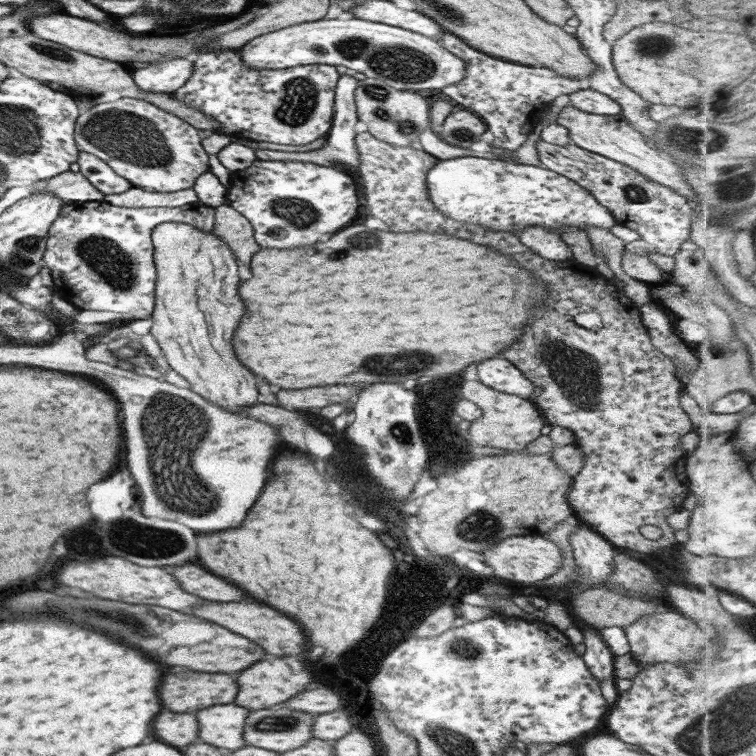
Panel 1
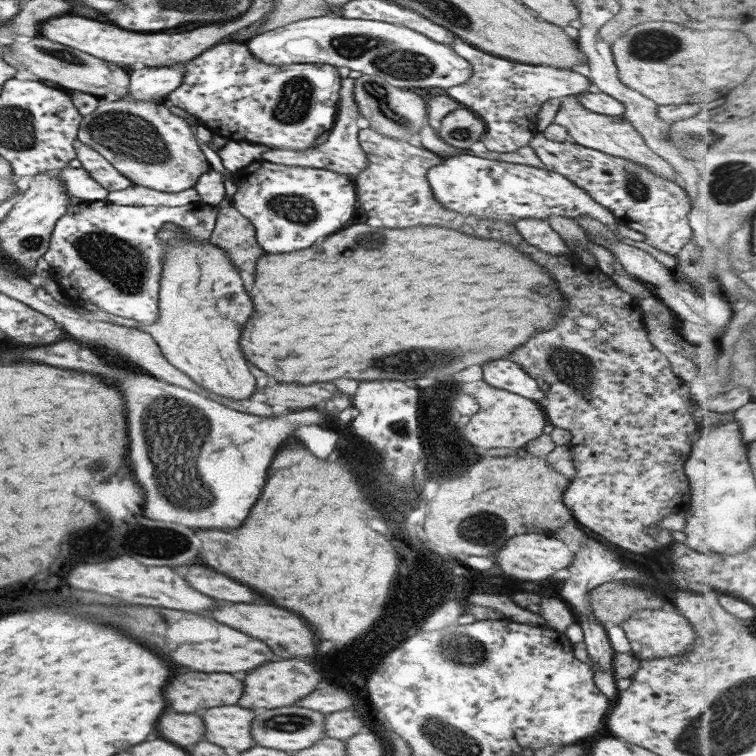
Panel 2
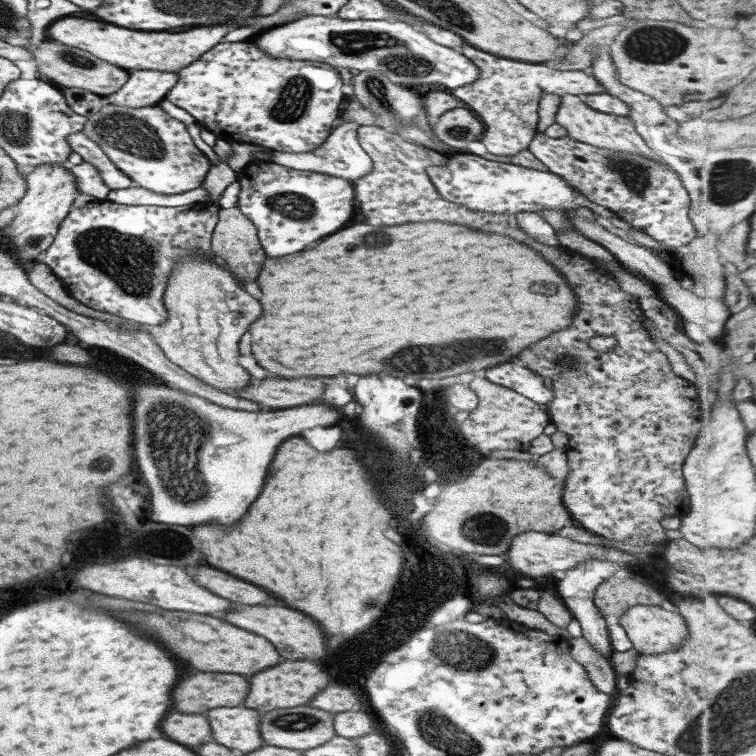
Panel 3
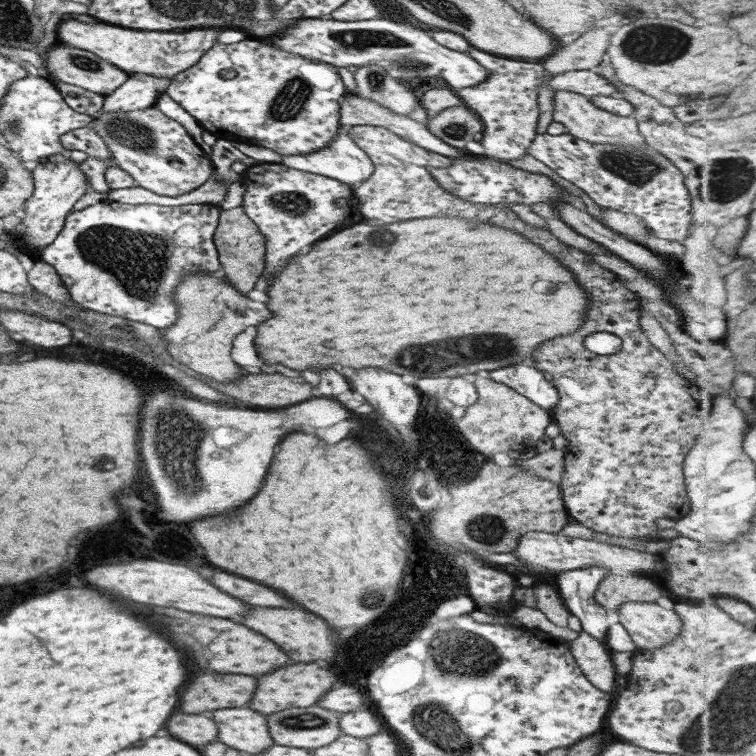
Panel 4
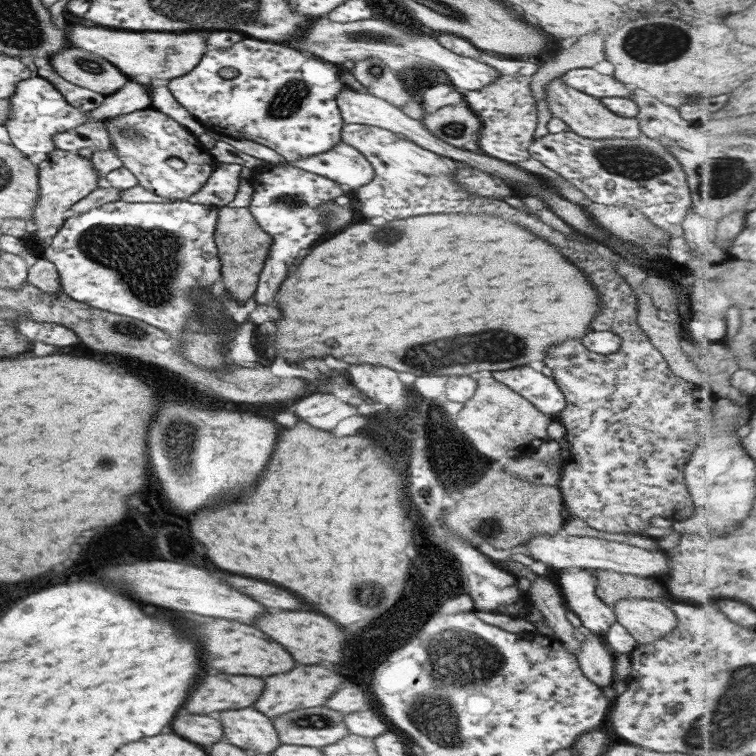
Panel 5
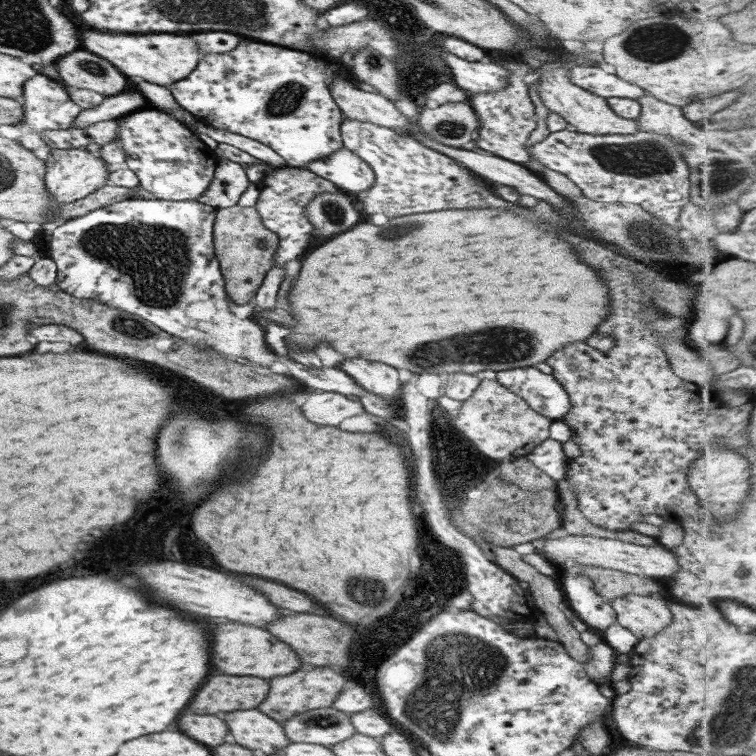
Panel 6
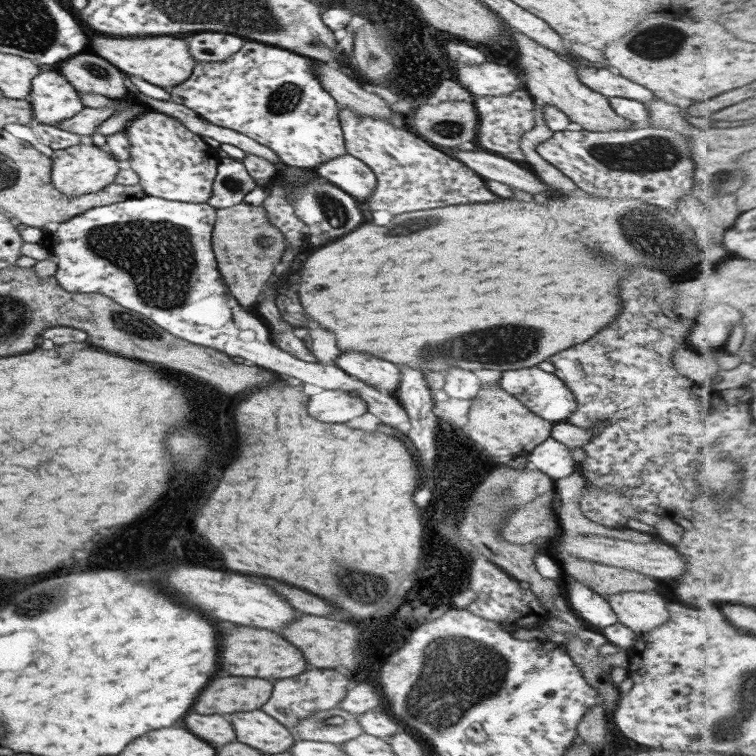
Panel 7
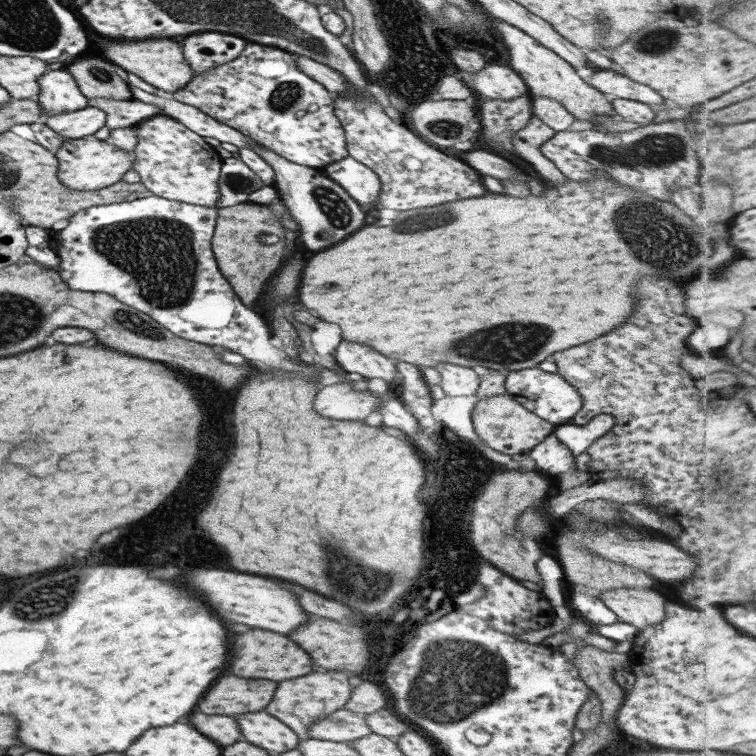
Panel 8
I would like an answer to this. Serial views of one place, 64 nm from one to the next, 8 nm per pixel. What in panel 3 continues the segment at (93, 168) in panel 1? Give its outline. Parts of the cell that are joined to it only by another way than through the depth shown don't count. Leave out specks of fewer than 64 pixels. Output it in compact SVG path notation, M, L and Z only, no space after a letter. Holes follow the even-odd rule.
M84 130L70 134L69 146L71 150L82 157L83 162L92 164L98 172L102 182L109 190L120 190L134 186L134 182L124 172L121 172L109 159L108 156L84 134Z

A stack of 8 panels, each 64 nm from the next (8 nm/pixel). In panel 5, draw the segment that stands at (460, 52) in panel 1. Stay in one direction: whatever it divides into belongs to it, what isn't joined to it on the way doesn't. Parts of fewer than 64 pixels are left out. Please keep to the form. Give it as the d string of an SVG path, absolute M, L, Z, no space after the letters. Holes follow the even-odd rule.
M480 53L478 61L498 70L500 75L494 83L480 89L464 92L464 103L470 107L482 123L479 131L479 147L487 156L505 161L506 163L522 163L529 160L529 145L534 139L537 128L536 99L532 95L530 82L538 72L540 63L534 59L502 59ZM574 68L561 76L562 82L574 90L594 98L634 96L634 88L622 83L612 75L604 75L594 68Z

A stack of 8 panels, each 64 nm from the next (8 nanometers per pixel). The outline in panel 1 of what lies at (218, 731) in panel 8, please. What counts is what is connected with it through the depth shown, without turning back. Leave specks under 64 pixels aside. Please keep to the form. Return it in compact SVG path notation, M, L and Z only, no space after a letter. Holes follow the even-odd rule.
M160 712L154 722L154 734L170 746L186 746L199 741L198 718L194 714Z

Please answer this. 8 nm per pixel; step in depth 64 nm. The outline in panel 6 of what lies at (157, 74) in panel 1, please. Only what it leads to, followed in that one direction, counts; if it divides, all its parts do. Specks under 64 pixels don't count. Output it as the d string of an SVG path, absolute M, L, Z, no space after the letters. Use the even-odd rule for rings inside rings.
M128 82L128 87L122 93L105 97L104 101L91 109L82 109L76 116L72 128L84 128L104 120L114 120L127 113L140 111L148 107L146 97L138 91L137 87Z

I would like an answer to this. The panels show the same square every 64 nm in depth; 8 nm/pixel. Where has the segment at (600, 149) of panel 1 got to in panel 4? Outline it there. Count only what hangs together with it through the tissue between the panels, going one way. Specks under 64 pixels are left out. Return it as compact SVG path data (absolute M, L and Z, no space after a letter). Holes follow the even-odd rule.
M554 91L553 121L564 124L568 128L568 134L591 144L633 146L633 148L639 148L646 144L640 134L638 122L633 116L618 116L606 112L606 110L598 108L596 104L592 104L590 97L576 94L576 92Z

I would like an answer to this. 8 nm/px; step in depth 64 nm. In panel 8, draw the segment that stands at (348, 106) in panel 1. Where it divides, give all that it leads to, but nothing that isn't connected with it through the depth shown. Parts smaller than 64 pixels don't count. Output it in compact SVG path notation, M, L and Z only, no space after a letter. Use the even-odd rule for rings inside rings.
M348 156L328 164L321 171L358 202L363 210L369 210L370 206L375 207L381 181L370 168Z

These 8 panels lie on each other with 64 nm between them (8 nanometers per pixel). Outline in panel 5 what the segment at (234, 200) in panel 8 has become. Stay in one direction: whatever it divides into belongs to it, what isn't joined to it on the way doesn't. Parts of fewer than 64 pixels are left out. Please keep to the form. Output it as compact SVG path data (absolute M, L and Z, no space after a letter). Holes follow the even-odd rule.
M240 164L216 166L215 172L208 178L207 184L187 198L191 204L226 207L234 199L240 179L246 176L246 170Z

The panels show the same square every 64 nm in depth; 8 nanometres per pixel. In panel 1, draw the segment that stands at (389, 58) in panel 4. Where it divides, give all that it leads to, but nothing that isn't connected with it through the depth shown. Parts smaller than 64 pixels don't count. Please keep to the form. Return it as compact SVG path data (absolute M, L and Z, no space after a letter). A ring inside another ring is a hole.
M322 18L288 26L253 38L240 49L240 54L244 66L256 70L269 72L296 65L322 63L337 68L352 68L368 78L386 80L386 84L396 90L420 90L424 93L455 85L466 73L464 60L448 52L438 40L402 27L359 18Z

